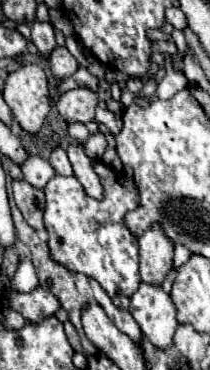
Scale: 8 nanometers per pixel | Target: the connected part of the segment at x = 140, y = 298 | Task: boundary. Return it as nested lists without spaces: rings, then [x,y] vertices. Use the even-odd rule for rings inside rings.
[[[141,284],[131,296],[129,312],[141,326],[143,336],[157,350],[167,350],[173,346],[173,332],[179,322],[175,320],[177,310],[169,294],[165,294],[161,288]]]

